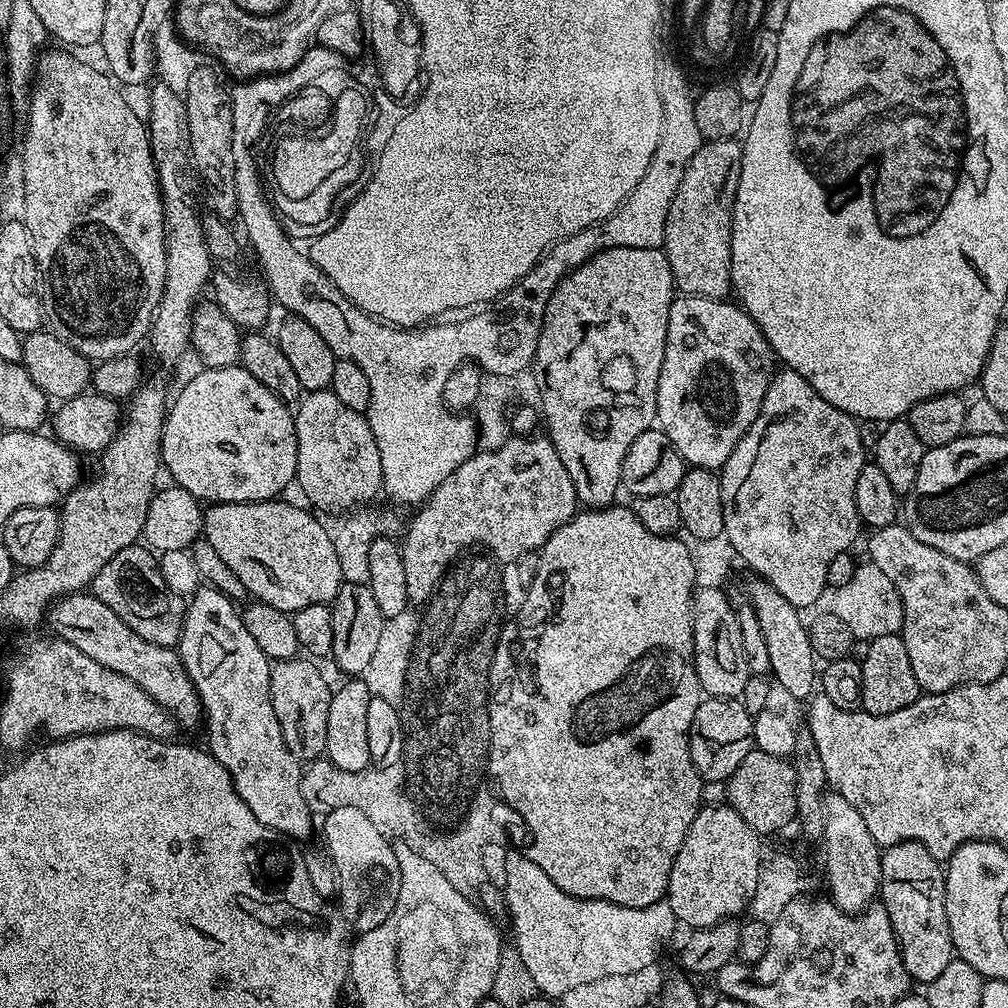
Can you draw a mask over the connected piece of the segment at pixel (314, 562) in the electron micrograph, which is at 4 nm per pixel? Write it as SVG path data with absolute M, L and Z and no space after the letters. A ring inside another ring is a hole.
M277 498L253 504L214 504L202 512L203 539L214 546L215 553L242 580L249 597L257 596L259 603L289 614L315 604L331 605L342 583L327 527L304 508Z

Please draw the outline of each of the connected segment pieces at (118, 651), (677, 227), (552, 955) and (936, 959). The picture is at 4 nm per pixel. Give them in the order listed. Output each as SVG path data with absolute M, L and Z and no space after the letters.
M84 590L61 596L52 601L46 613L46 624L53 628L49 629L59 639L70 642L70 646L78 646L82 654L94 658L98 666L106 666L106 670L114 670L114 674L122 674L122 678L130 678L130 682L142 686L158 706L175 718L177 725L192 728L199 720L201 723L204 708L194 682L180 661L179 651L146 642L146 638L134 634L134 630L130 630L130 626L126 626L110 606L106 606L106 602Z
M736 138L701 143L698 154L690 158L682 174L682 182L678 182L678 194L674 194L670 214L666 214L663 250L670 262L672 281L683 295L722 300L732 292L732 211L742 174L743 153L741 141Z
M523 851L512 852L505 858L502 880L505 909L514 928L515 951L534 979L537 991L548 998L562 998L570 990L588 982L644 970L657 961L662 944L678 926L676 915L666 898L642 908L618 906L600 899L576 899L559 890Z
M900 840L897 844L892 844L883 849L880 853L882 862L882 874L880 875L880 890L878 893L879 903L886 910L890 918L890 926L896 935L896 945L900 948L900 957L906 966L909 977L916 980L921 986L927 986L950 966L954 959L954 949L950 938L950 926L946 922L946 898L944 897L944 874L945 869L941 861L936 860L922 846L913 840Z

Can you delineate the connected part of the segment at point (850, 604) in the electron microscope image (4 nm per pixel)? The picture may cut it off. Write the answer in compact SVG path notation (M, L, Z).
M871 562L861 563L850 582L825 591L818 604L823 611L846 622L853 637L858 640L869 641L879 636L895 636L904 627L902 598L898 598L894 582L890 582L890 578L886 578L886 574L882 574L882 570L878 570L878 566Z

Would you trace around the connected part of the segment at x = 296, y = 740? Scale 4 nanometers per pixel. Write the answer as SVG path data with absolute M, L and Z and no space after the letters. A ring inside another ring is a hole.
M280 658L272 664L270 702L290 754L301 762L311 762L325 755L326 718L330 714L333 689L328 688L327 678L312 665L315 663L311 659L300 659Z

